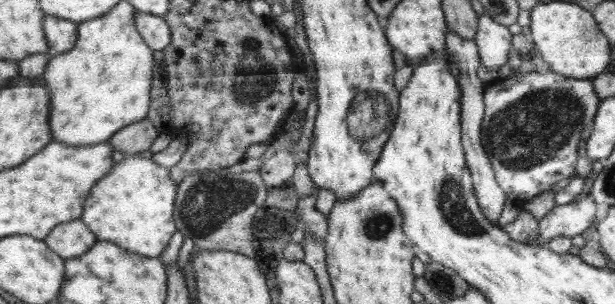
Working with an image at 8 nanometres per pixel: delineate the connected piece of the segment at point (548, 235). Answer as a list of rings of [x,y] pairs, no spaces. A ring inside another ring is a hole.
[[[587,195],[576,202],[555,205],[539,222],[539,239],[535,244],[545,245],[557,236],[575,237],[591,227],[596,219],[596,203]]]

